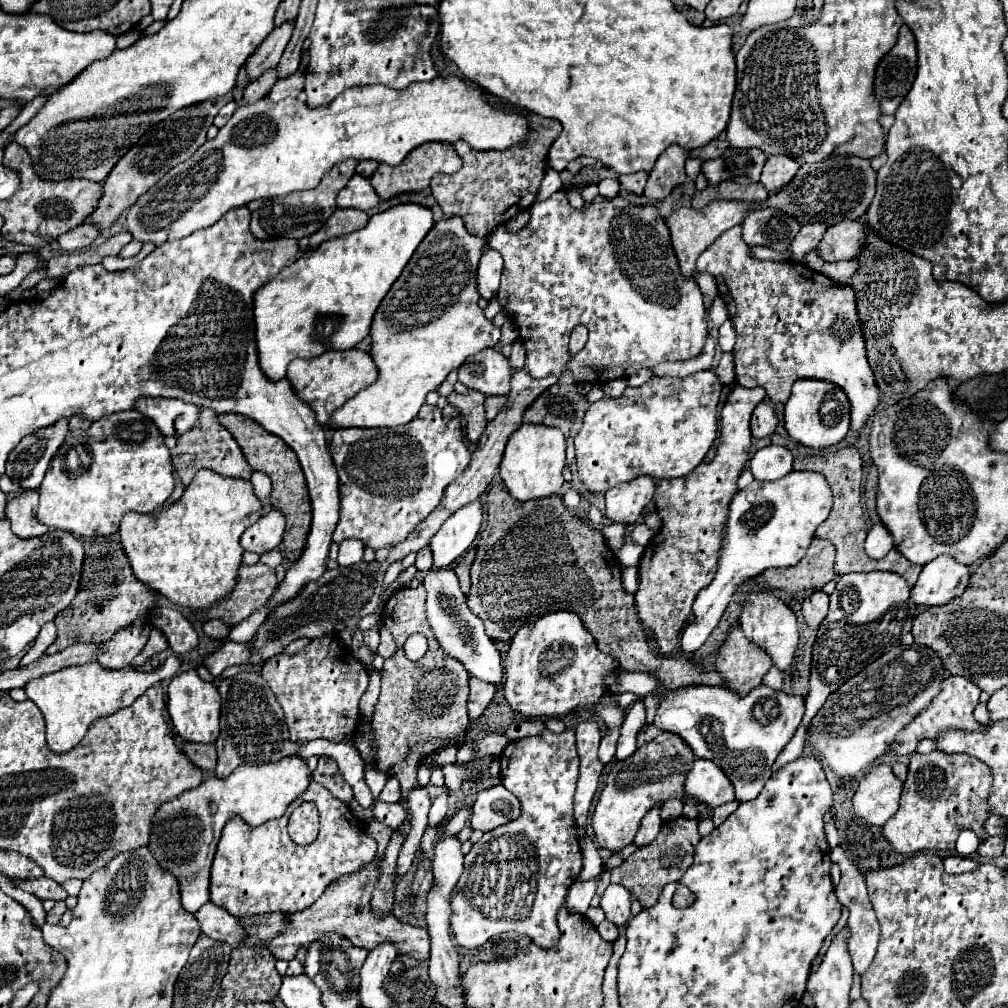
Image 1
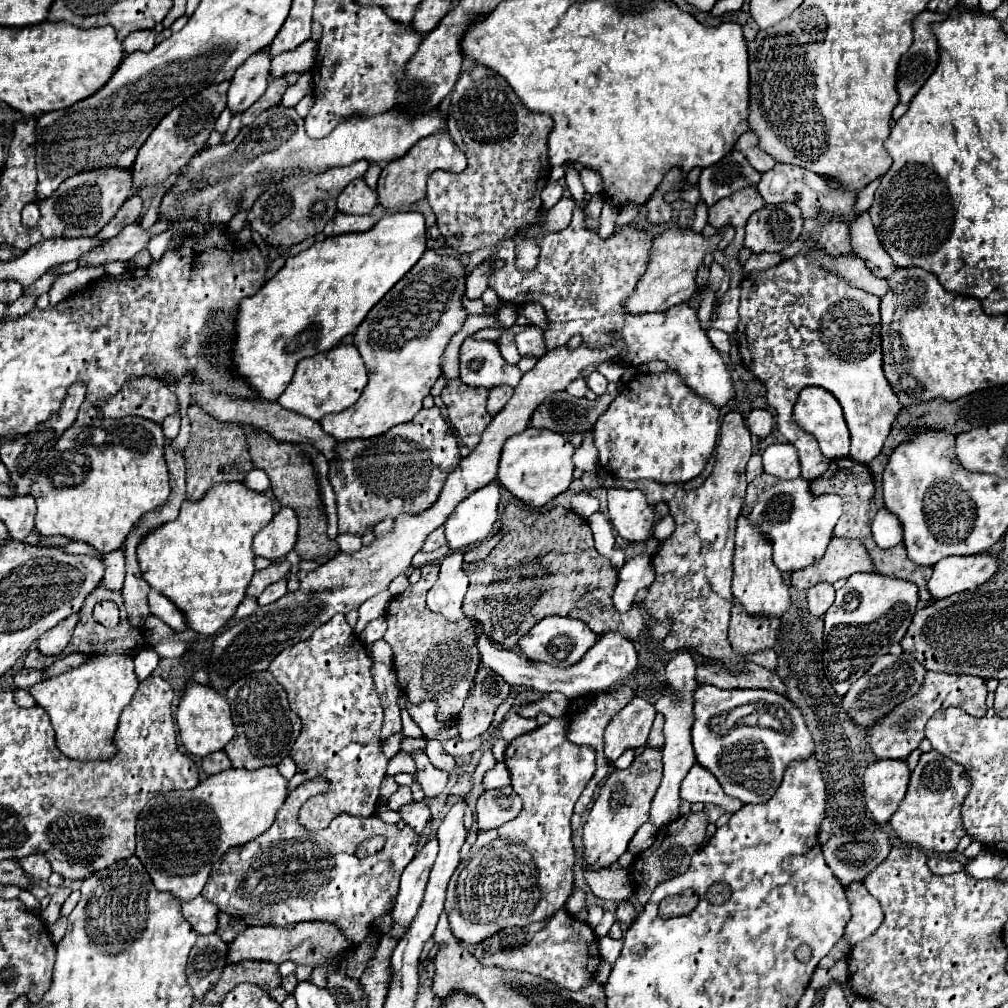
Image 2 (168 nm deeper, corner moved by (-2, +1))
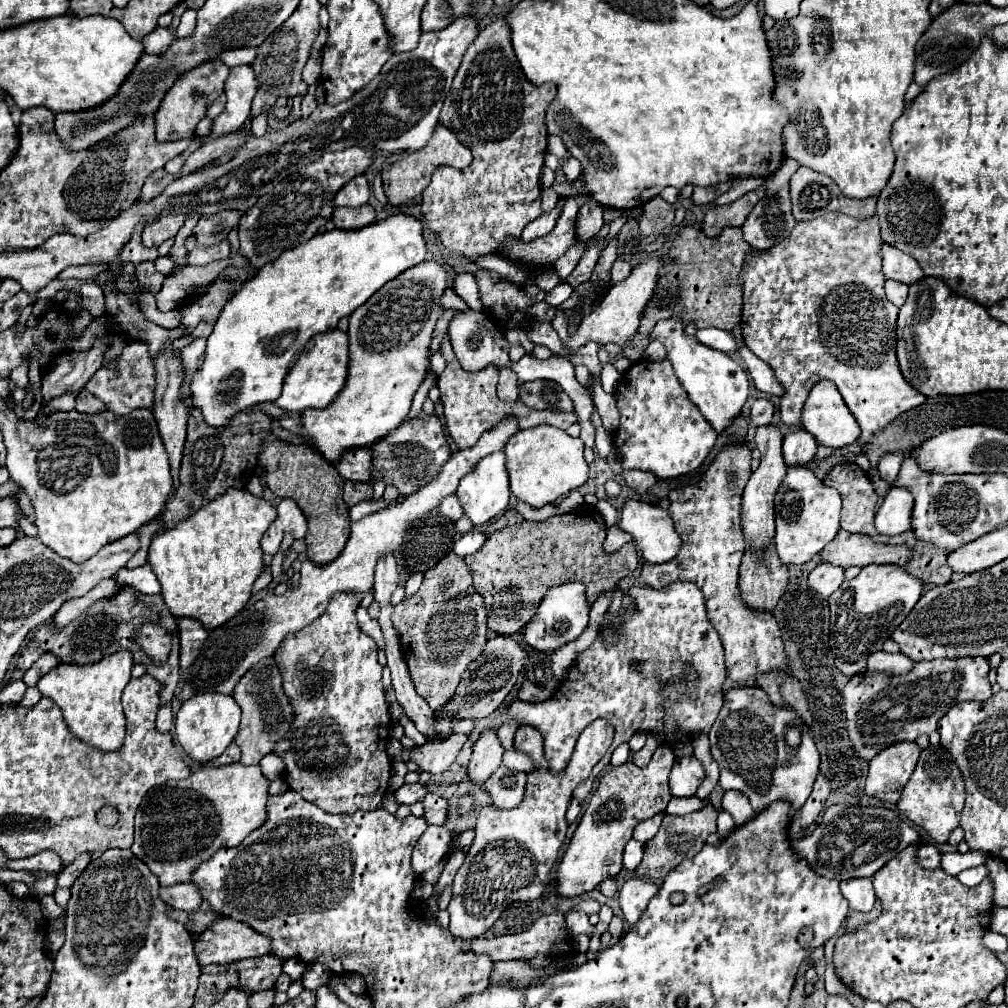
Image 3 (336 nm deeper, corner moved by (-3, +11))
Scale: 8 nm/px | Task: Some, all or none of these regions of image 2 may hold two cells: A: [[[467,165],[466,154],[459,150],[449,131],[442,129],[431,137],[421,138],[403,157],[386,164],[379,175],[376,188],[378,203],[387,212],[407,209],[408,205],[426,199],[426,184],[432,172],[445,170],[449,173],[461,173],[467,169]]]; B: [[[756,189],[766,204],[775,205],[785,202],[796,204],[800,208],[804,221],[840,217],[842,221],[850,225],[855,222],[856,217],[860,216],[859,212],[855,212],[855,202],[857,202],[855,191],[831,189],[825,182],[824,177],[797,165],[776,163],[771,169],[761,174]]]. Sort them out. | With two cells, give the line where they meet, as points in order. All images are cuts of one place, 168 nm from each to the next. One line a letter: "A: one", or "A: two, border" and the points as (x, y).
A: one
B: one

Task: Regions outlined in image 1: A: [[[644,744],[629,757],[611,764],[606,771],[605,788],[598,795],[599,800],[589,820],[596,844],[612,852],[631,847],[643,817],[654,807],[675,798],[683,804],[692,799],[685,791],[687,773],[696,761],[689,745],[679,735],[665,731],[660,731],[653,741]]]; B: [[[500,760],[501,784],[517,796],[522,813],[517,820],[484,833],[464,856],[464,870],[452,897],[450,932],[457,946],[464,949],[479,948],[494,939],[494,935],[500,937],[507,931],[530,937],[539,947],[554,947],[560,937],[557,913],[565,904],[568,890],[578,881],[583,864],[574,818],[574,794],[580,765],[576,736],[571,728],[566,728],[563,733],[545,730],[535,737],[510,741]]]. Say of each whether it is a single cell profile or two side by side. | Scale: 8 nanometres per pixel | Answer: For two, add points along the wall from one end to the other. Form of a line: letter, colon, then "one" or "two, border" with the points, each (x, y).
A: one
B: one

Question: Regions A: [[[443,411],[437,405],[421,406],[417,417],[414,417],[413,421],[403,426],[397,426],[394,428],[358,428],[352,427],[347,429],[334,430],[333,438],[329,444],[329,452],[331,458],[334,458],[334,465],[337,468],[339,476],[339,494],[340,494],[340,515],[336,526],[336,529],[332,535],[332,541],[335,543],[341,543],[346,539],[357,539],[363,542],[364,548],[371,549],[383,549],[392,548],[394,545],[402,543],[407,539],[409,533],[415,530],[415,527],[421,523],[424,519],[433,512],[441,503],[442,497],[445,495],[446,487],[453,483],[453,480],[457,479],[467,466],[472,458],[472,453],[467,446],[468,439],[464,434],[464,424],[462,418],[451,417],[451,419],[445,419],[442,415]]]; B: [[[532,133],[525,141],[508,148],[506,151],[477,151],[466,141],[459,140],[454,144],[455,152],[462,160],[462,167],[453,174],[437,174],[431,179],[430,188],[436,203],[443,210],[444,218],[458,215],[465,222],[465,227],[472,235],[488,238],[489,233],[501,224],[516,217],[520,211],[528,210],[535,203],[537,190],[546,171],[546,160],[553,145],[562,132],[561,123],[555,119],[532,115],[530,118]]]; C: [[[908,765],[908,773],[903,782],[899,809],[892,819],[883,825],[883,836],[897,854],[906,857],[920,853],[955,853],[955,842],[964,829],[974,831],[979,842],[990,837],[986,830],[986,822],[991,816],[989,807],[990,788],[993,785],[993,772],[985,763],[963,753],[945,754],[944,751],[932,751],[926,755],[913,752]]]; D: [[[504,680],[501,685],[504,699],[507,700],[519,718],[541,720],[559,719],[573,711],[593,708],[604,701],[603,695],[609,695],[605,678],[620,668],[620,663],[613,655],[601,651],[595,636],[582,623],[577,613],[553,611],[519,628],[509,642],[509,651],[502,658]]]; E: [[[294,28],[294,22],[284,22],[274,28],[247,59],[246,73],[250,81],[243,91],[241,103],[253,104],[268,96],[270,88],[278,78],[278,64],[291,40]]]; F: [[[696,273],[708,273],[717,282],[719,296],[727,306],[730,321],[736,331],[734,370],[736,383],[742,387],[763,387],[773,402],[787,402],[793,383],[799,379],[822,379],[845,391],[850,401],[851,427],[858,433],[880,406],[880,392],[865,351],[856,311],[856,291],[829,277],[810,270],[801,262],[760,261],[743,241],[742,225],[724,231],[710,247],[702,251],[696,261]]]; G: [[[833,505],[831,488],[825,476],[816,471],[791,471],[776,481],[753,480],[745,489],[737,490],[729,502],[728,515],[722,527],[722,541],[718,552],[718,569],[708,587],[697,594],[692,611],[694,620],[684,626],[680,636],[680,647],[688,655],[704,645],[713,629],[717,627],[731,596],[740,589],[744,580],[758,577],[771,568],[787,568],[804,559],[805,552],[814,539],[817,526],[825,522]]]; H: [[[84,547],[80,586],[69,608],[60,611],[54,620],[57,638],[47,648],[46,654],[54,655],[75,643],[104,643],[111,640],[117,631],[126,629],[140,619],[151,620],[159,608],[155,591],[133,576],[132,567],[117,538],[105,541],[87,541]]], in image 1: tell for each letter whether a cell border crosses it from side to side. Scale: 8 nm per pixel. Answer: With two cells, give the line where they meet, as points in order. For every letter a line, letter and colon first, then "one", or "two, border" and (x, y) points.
A: one
B: one
C: one
D: one
E: two, border (277, 66), (271, 66), (257, 78), (249, 81)
F: one
G: one
H: one

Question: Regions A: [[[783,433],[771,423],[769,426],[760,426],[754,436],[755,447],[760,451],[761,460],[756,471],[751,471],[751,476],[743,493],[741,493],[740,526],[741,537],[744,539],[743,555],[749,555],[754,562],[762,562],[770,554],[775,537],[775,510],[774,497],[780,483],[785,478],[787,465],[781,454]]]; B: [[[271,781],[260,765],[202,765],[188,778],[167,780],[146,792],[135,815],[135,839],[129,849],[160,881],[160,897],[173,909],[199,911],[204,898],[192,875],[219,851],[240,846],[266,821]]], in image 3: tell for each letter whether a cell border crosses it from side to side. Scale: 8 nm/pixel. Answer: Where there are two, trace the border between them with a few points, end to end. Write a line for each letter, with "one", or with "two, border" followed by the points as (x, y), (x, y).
A: one
B: two, border (191, 881), (176, 883), (161, 887)

